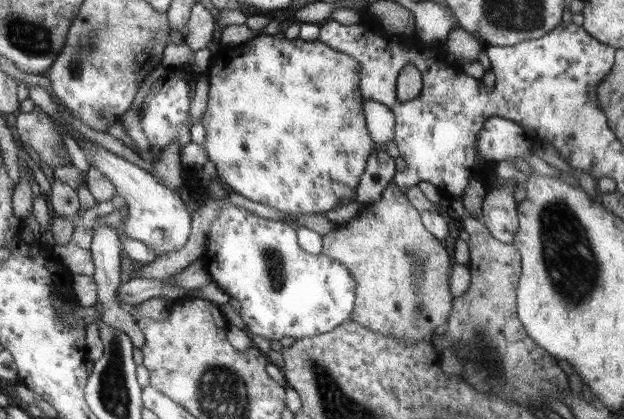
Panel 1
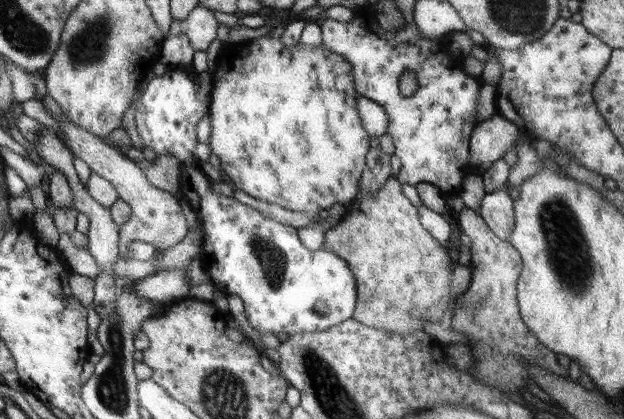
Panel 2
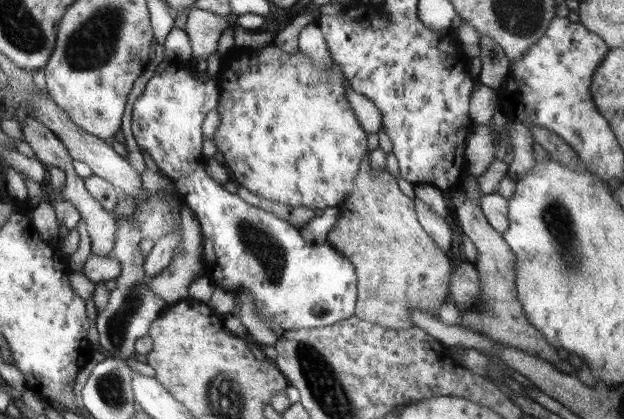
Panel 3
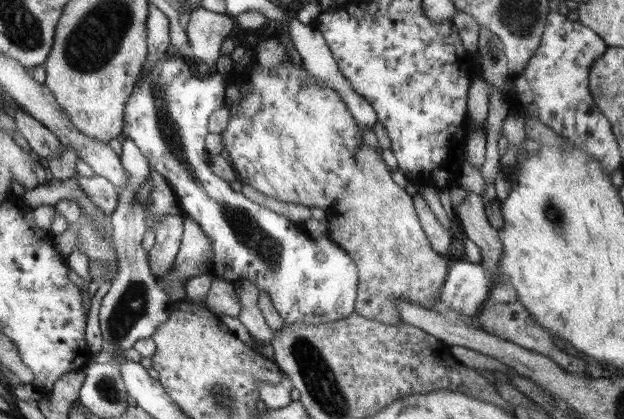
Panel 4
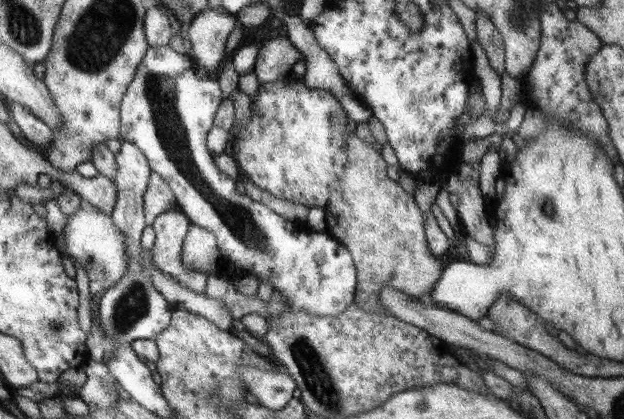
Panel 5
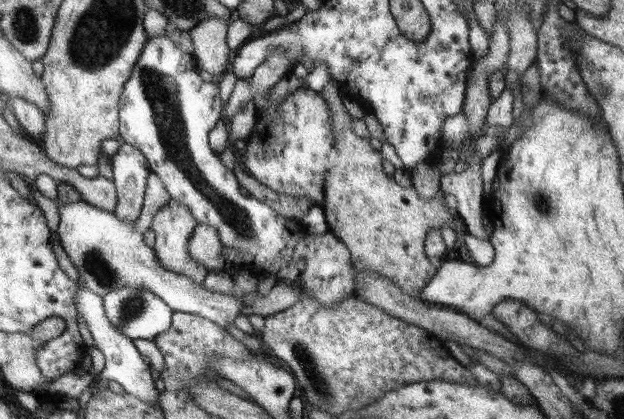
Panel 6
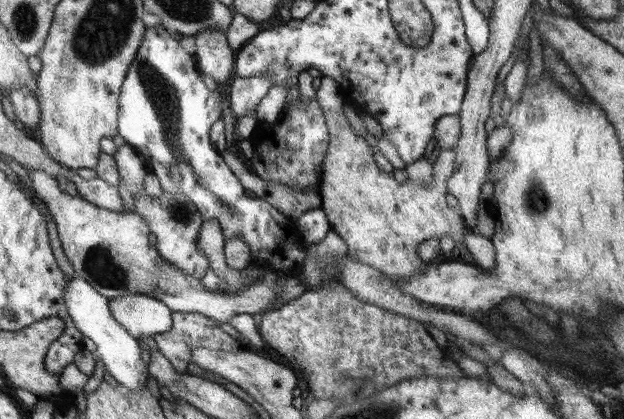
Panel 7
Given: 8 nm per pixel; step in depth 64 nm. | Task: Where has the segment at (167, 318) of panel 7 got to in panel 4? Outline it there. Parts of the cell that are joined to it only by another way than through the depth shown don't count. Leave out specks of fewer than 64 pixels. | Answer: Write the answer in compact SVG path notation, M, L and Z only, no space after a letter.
M123 140L121 152L119 152L123 170L127 172L127 180L119 186L121 196L117 202L117 208L111 216L107 216L109 232L113 234L113 246L117 250L117 276L109 284L107 294L101 298L99 306L99 328L105 348L119 348L123 352L131 352L135 342L147 342L161 324L167 322L169 312L175 308L175 302L165 296L165 290L161 288L161 282L151 274L149 268L149 254L143 250L143 234L147 232L147 220L145 220L145 208L135 202L137 190L147 182L151 174L149 160L141 154L135 142Z

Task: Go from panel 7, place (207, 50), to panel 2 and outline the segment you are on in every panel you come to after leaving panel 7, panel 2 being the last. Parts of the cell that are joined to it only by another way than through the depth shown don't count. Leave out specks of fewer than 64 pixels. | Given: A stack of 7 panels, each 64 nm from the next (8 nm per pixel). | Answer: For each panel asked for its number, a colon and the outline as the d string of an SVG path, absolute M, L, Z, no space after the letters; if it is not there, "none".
2: M195 6L195 10L191 10L191 14L181 24L183 24L181 30L189 38L193 50L195 52L207 52L207 48L211 46L211 42L217 36L215 34L217 28L219 28L211 10L207 10L203 6Z
3: M189 10L187 24L183 26L185 34L191 42L191 62L197 58L209 58L213 52L217 52L219 36L225 30L231 30L231 24L225 20L225 16L211 14L207 10Z
4: M205 8L193 10L189 14L189 24L185 26L187 52L193 58L193 64L205 64L207 70L215 70L215 62L221 56L221 44L225 38L233 38L235 30L235 20L227 14L215 14Z
5: M215 10L199 14L187 26L187 40L191 44L189 52L195 58L195 64L201 66L201 70L215 74L221 72L217 68L227 54L225 40L233 26L237 26L237 18L233 14L221 14Z
6: M207 20L201 26L195 26L189 32L189 38L193 42L193 54L195 62L199 62L199 68L209 72L211 76L221 78L229 72L229 48L225 44L225 30L229 22L223 20Z

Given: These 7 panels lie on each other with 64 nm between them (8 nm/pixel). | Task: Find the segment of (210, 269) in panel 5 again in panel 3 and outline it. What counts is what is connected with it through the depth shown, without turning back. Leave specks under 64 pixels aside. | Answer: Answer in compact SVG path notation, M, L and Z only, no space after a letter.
M183 206L179 212L179 228L183 232L181 236L181 246L179 252L175 254L175 260L157 276L151 276L149 280L149 290L159 296L165 304L177 304L181 300L187 300L187 288L199 274L205 274L205 264L203 264L203 236L201 236L201 224L195 220L193 212Z

